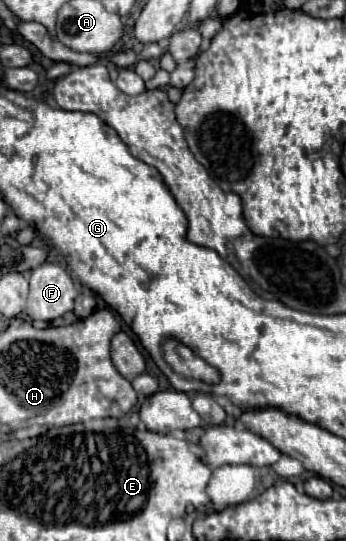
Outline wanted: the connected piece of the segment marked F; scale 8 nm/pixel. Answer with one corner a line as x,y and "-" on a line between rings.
46,262
36,270
32,270
26,314
32,320
52,322
54,318
74,308
76,296
78,296
78,290
70,274
58,264

